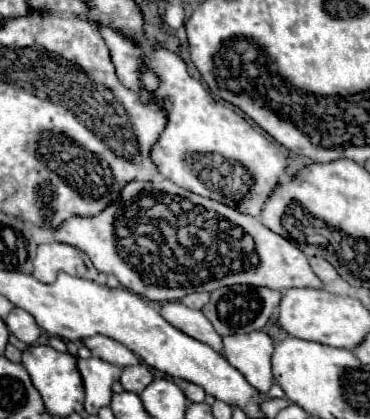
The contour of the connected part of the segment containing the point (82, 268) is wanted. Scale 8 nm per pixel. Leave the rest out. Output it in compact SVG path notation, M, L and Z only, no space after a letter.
M45 243L39 245L35 261L33 261L33 277L41 283L53 283L57 279L57 271L65 271L73 277L91 279L99 285L105 285L105 273L97 271L91 259L77 247L67 243Z

